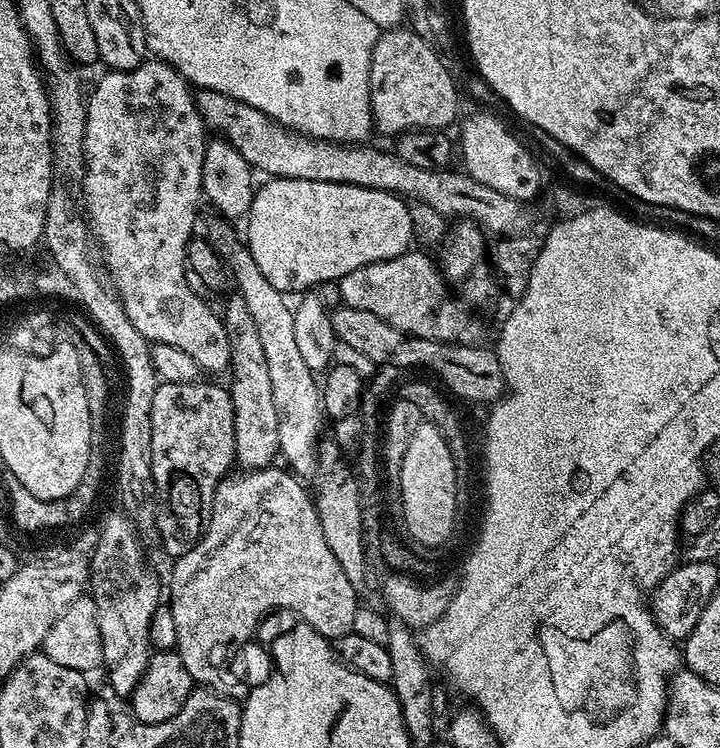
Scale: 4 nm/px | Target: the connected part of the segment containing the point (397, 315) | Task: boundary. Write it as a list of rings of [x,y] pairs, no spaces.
[[[415,250],[403,252],[401,256],[395,256],[389,260],[379,260],[373,264],[358,266],[358,270],[350,270],[350,274],[340,277],[338,287],[340,287],[341,296],[339,299],[343,303],[354,306],[354,310],[370,310],[370,314],[378,314],[382,322],[390,322],[390,326],[405,332],[408,336],[454,344],[474,344],[481,339],[479,322],[468,313],[471,311],[459,299],[454,298],[437,261]]]

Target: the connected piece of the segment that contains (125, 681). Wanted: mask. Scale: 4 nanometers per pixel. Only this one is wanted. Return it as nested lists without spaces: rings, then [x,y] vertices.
[[[117,514],[106,517],[104,528],[99,529],[99,534],[95,548],[90,552],[90,595],[94,606],[98,606],[98,630],[102,630],[102,672],[108,675],[108,684],[113,694],[128,698],[138,686],[154,651],[150,642],[150,618],[162,604],[160,580],[155,570],[148,565],[149,557],[146,555],[144,541],[129,516]]]

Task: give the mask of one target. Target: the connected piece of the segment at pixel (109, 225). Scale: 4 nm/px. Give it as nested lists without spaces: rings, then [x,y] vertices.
[[[155,58],[145,59],[143,64],[134,70],[114,72],[111,70],[103,73],[105,76],[97,82],[86,96],[88,113],[86,114],[86,134],[84,135],[84,183],[82,185],[82,204],[86,209],[86,219],[91,235],[95,243],[104,251],[104,264],[112,285],[115,286],[120,300],[126,310],[126,318],[134,322],[134,330],[145,336],[152,344],[165,344],[166,346],[178,346],[178,350],[186,350],[190,358],[205,373],[229,371],[232,359],[230,358],[230,345],[226,342],[226,330],[219,311],[216,312],[207,304],[205,297],[192,292],[186,282],[186,253],[188,241],[193,239],[192,227],[196,224],[196,207],[202,204],[202,158],[204,157],[204,145],[206,143],[206,129],[204,120],[200,117],[200,111],[196,109],[196,98],[189,81],[174,66],[170,66],[165,60]]]

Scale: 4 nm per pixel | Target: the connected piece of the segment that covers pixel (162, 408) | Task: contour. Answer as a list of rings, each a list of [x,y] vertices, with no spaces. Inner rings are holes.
[[[197,378],[181,384],[161,383],[154,394],[150,414],[152,454],[186,454],[194,450],[204,462],[204,470],[220,480],[229,475],[236,458],[234,446],[234,406],[227,387],[203,384]]]

